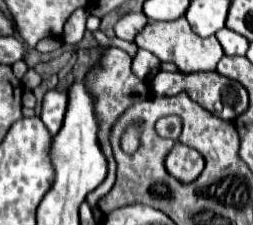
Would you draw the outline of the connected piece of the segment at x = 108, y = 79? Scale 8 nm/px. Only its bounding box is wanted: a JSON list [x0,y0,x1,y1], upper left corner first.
[85,46,151,206]

